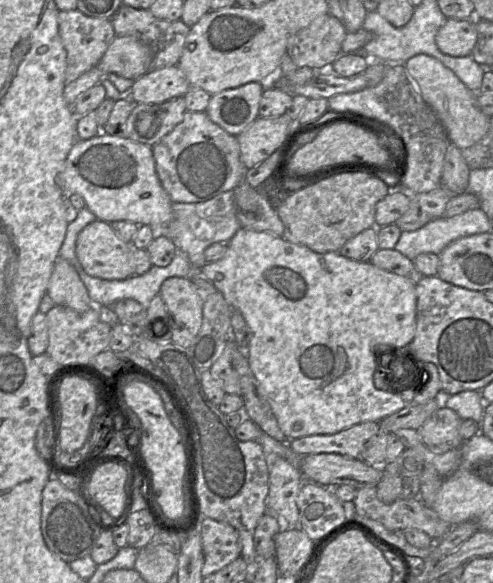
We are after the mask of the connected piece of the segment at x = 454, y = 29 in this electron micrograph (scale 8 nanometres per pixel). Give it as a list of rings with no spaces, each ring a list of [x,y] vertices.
[[[448,19],[438,30],[435,42],[438,49],[452,57],[464,57],[472,54],[477,42],[476,20]]]

